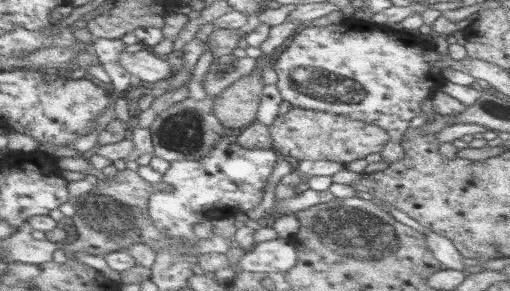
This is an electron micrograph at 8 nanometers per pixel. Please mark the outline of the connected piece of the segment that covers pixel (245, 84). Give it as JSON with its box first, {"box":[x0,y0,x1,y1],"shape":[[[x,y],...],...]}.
{"box":[212,69,264,129],"shape":[[[252,69],[249,75],[237,79],[213,98],[212,112],[224,128],[239,129],[255,122],[264,88],[260,84],[258,72]]]}

